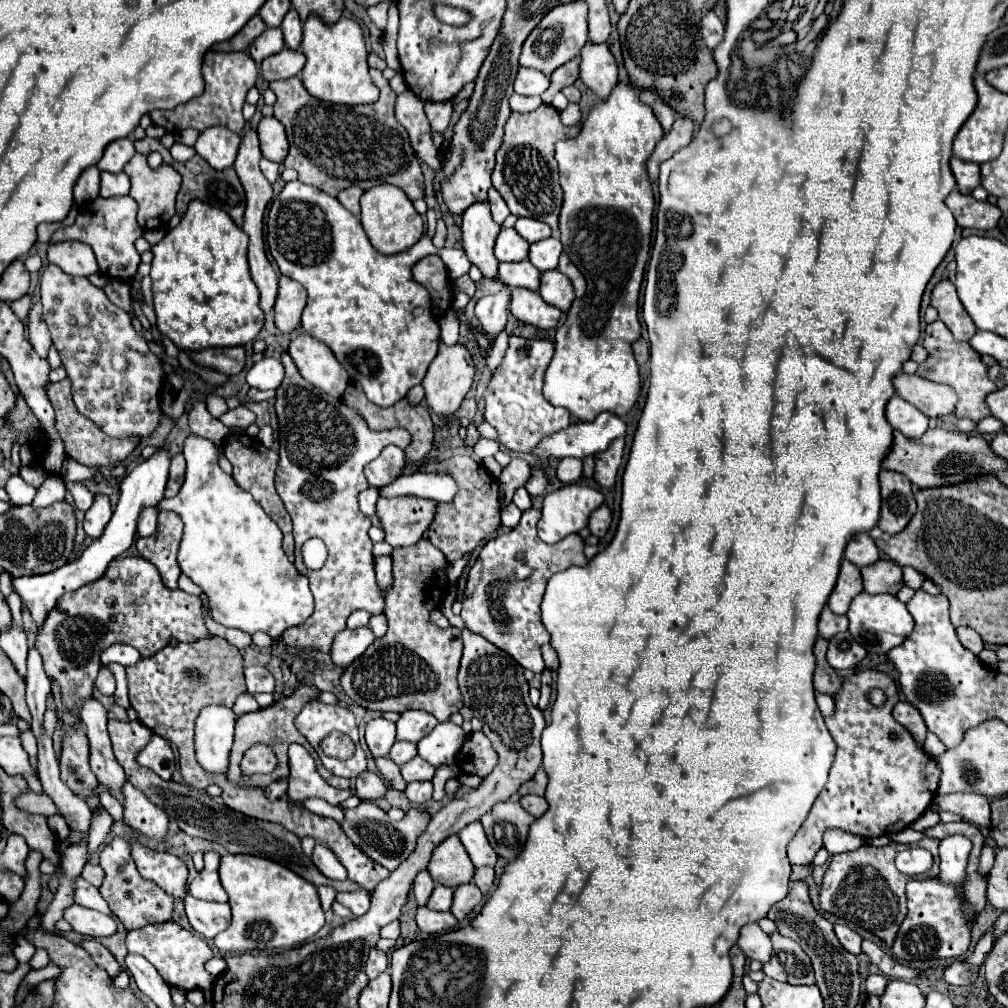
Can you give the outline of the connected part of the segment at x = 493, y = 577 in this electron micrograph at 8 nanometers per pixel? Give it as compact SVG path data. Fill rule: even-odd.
M530 508L522 514L522 520L514 530L498 534L484 544L476 564L470 568L460 614L466 628L506 650L520 666L536 674L544 670L540 648L550 642L550 632L546 632L540 620L540 602L546 584L554 572L588 564L588 558L584 556L586 544L580 534L570 534L556 544L546 544L536 534L538 520L540 510Z

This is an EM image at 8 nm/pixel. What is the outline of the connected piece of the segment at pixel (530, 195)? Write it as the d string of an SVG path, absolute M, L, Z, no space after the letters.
M542 104L534 112L520 114L512 112L506 122L504 142L496 154L496 168L492 172L492 184L506 200L508 208L516 216L536 218L546 222L552 232L558 232L558 216L562 208L562 188L558 184L558 164L554 160L554 144L556 140L572 138L578 134L578 126L568 128L560 122L560 112Z

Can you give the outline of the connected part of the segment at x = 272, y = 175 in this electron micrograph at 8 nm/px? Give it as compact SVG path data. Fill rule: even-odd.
M260 160L260 170L262 174L268 178L268 182L276 182L276 178L280 176L280 164L274 164L274 162L268 162L268 160Z

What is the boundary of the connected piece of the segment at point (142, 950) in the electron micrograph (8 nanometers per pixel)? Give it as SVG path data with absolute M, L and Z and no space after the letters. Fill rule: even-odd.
M176 922L148 924L144 928L130 930L126 934L126 948L130 954L144 956L158 970L158 974L166 980L166 984L172 988L180 988L184 992L190 992L190 990L210 988L214 982L214 978L204 968L204 964L214 956L210 946L196 932L184 930Z

